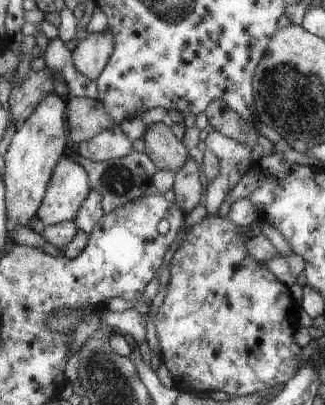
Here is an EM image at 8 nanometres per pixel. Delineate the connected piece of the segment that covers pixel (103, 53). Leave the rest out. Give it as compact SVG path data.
M108 28L102 33L89 33L80 41L72 57L74 65L88 79L97 79L115 50L115 37Z

